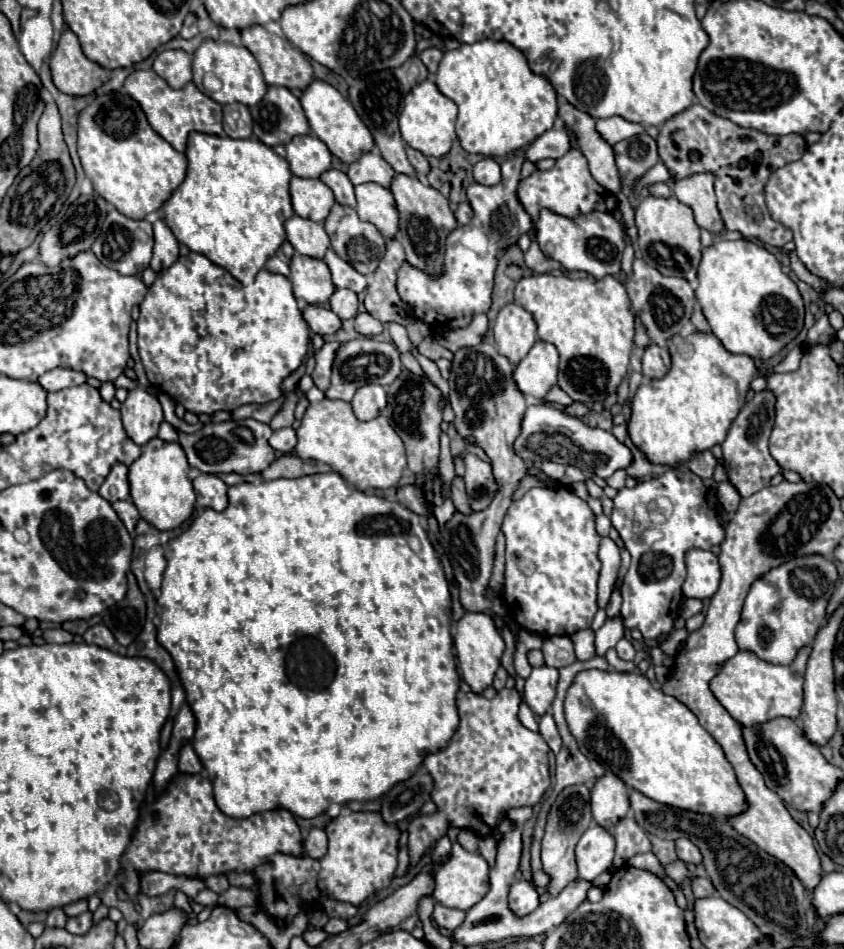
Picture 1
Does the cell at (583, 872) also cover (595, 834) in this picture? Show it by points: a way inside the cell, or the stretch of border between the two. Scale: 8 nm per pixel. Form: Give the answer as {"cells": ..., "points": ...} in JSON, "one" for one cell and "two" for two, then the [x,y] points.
{"cells":"one","points":[[586,860]]}

